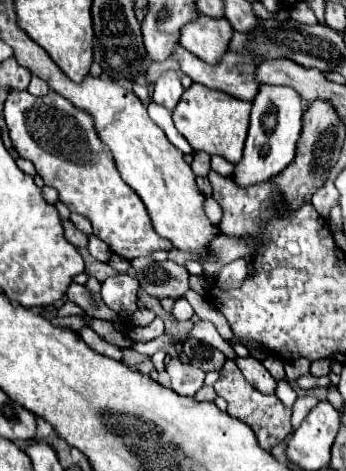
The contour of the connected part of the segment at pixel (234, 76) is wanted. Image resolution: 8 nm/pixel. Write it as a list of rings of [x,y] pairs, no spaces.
[[[177,45],[175,59],[179,61],[183,75],[189,75],[195,83],[201,83],[209,89],[219,89],[245,101],[253,101],[259,89],[259,83],[253,79],[257,63],[253,59],[247,59],[245,55],[227,53],[219,63],[211,65],[199,61],[197,55],[191,55],[187,49]]]

